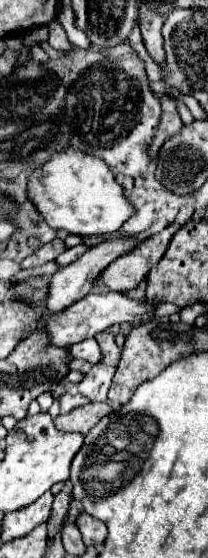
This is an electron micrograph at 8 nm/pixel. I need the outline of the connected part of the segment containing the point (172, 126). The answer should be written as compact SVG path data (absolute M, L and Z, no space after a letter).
M161 96L161 106L163 106L163 116L161 116L161 126L157 130L157 138L151 144L151 158L155 158L155 154L161 150L167 138L175 136L183 128L183 122L177 112L177 100L171 96Z

